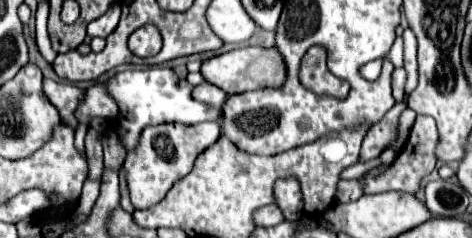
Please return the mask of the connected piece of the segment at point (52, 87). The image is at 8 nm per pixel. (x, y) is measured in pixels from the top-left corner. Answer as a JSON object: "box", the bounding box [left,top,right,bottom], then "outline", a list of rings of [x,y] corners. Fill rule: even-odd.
{"box":[43,79,86,128],"outline":[[[43,79],[43,92],[47,98],[50,98],[50,102],[58,108],[61,122],[76,128],[76,118],[70,112],[74,112],[78,108],[78,104],[84,100],[86,90],[78,88],[70,82]]]}

